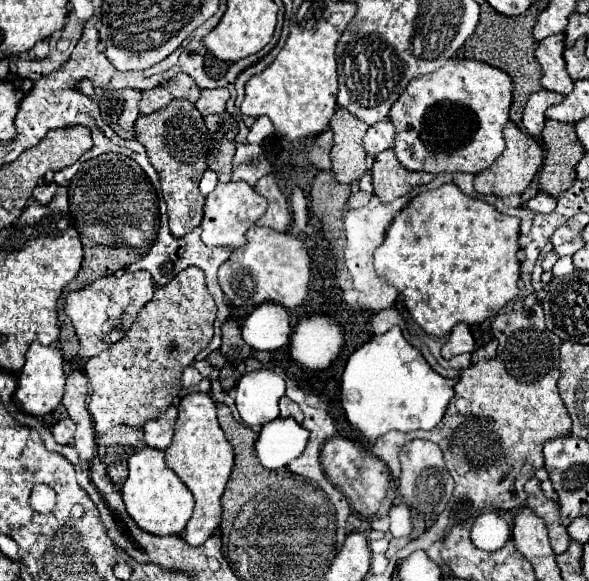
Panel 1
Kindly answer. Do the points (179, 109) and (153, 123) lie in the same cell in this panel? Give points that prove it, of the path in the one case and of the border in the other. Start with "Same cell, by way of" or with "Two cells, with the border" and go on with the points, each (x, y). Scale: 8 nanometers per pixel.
Same cell, by way of (166, 114)

